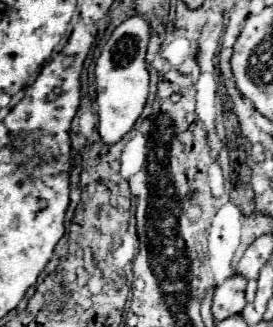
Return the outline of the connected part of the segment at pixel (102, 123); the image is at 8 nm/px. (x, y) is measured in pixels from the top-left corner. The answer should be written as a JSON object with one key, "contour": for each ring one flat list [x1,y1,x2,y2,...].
{"contour":[[130,17,120,23,110,39,104,43,102,53,94,67,96,77,96,105,98,105,98,133,102,143,118,143,136,123,148,97,148,71,146,71,146,45,150,39,150,25,144,17]]}

